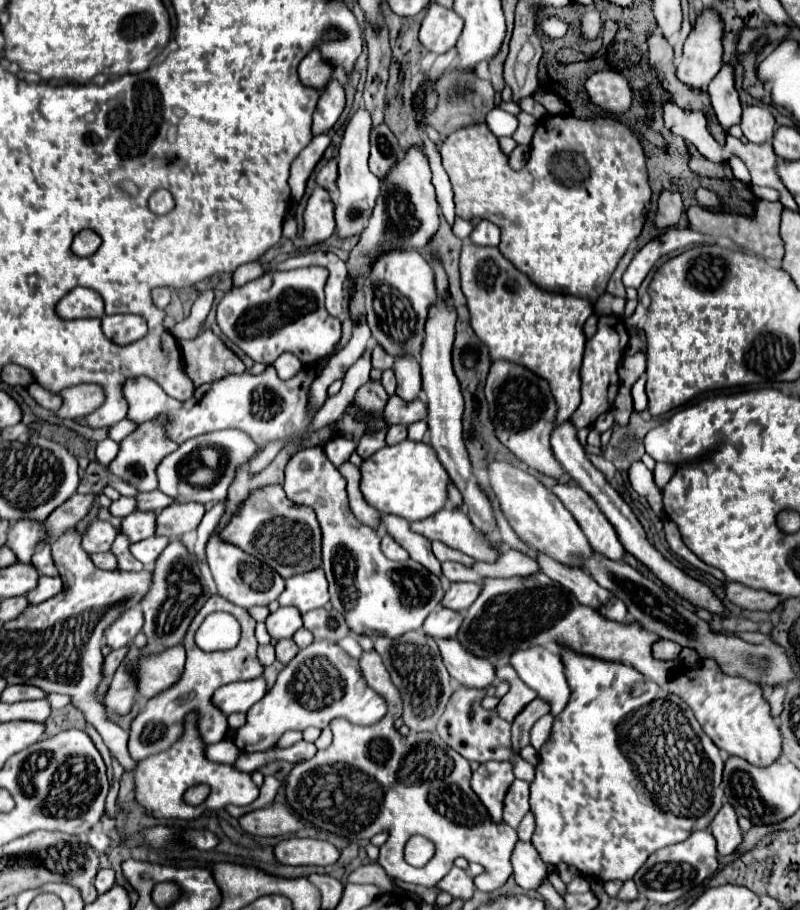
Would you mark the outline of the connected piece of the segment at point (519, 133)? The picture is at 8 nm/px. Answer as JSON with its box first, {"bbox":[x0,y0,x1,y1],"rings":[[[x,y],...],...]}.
{"bbox":[512,111,538,145],"rings":[[[520,111],[517,119],[519,124],[512,137],[519,145],[529,145],[537,128],[538,121],[524,111]]]}

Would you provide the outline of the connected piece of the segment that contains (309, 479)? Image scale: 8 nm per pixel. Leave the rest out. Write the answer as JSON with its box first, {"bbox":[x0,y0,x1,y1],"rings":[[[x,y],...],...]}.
{"bbox":[282,446,444,638],"rings":[[[322,446],[306,448],[294,454],[286,464],[286,480],[282,486],[294,504],[304,504],[314,508],[318,516],[318,522],[322,526],[322,568],[330,584],[330,604],[334,606],[336,612],[340,612],[346,618],[350,632],[356,636],[372,636],[372,638],[378,634],[386,638],[400,638],[410,630],[418,630],[424,624],[426,616],[440,604],[444,596],[444,582],[414,560],[394,562],[382,554],[380,536],[376,534],[376,530],[358,522],[350,512],[344,476],[326,458]]]}

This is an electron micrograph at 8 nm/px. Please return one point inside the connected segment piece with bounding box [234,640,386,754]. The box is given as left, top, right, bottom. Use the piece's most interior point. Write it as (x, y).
(323, 674)

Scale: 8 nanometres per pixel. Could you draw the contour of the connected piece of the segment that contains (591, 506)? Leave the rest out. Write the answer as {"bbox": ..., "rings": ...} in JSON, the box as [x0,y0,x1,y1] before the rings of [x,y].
{"bbox":[550,482,624,560],"rings":[[[558,482],[550,490],[574,516],[574,520],[578,522],[582,532],[588,536],[596,552],[604,554],[610,560],[622,560],[624,546],[620,544],[616,530],[610,526],[610,522],[600,512],[596,502],[580,486]]]}

